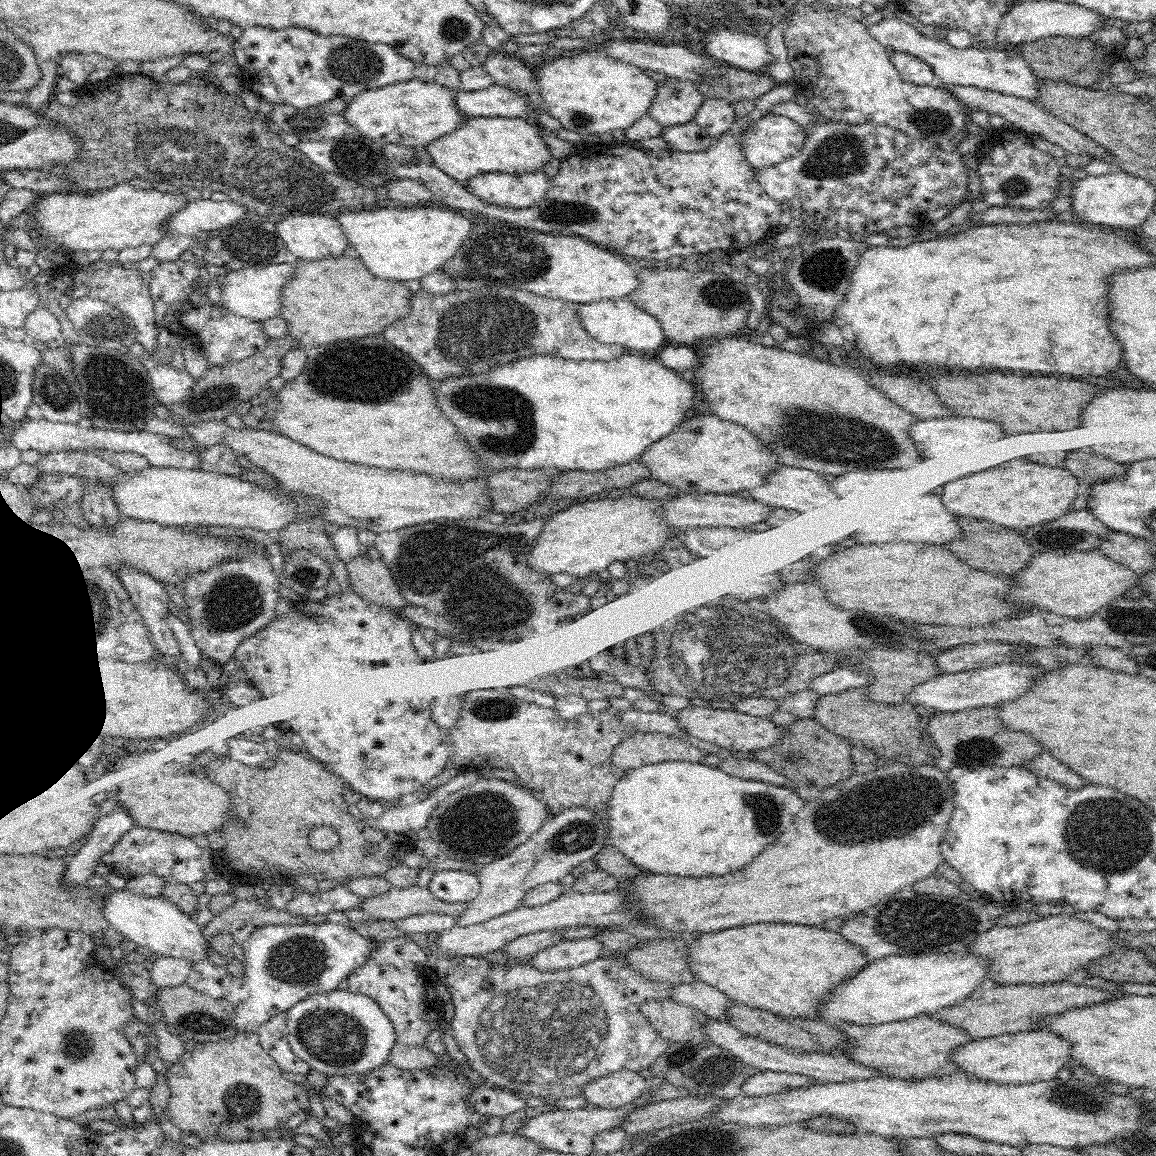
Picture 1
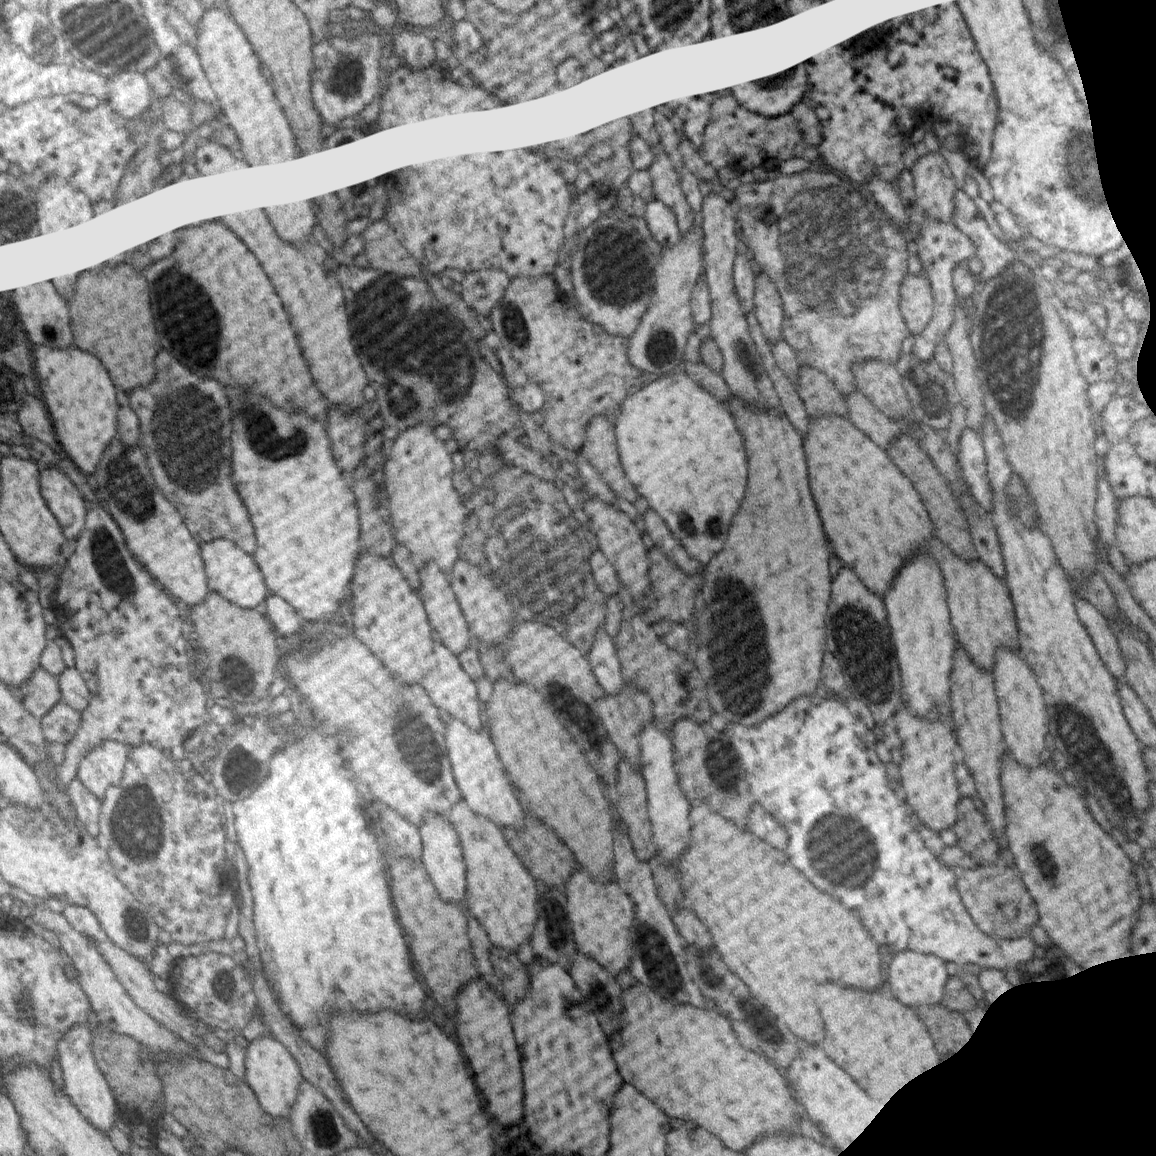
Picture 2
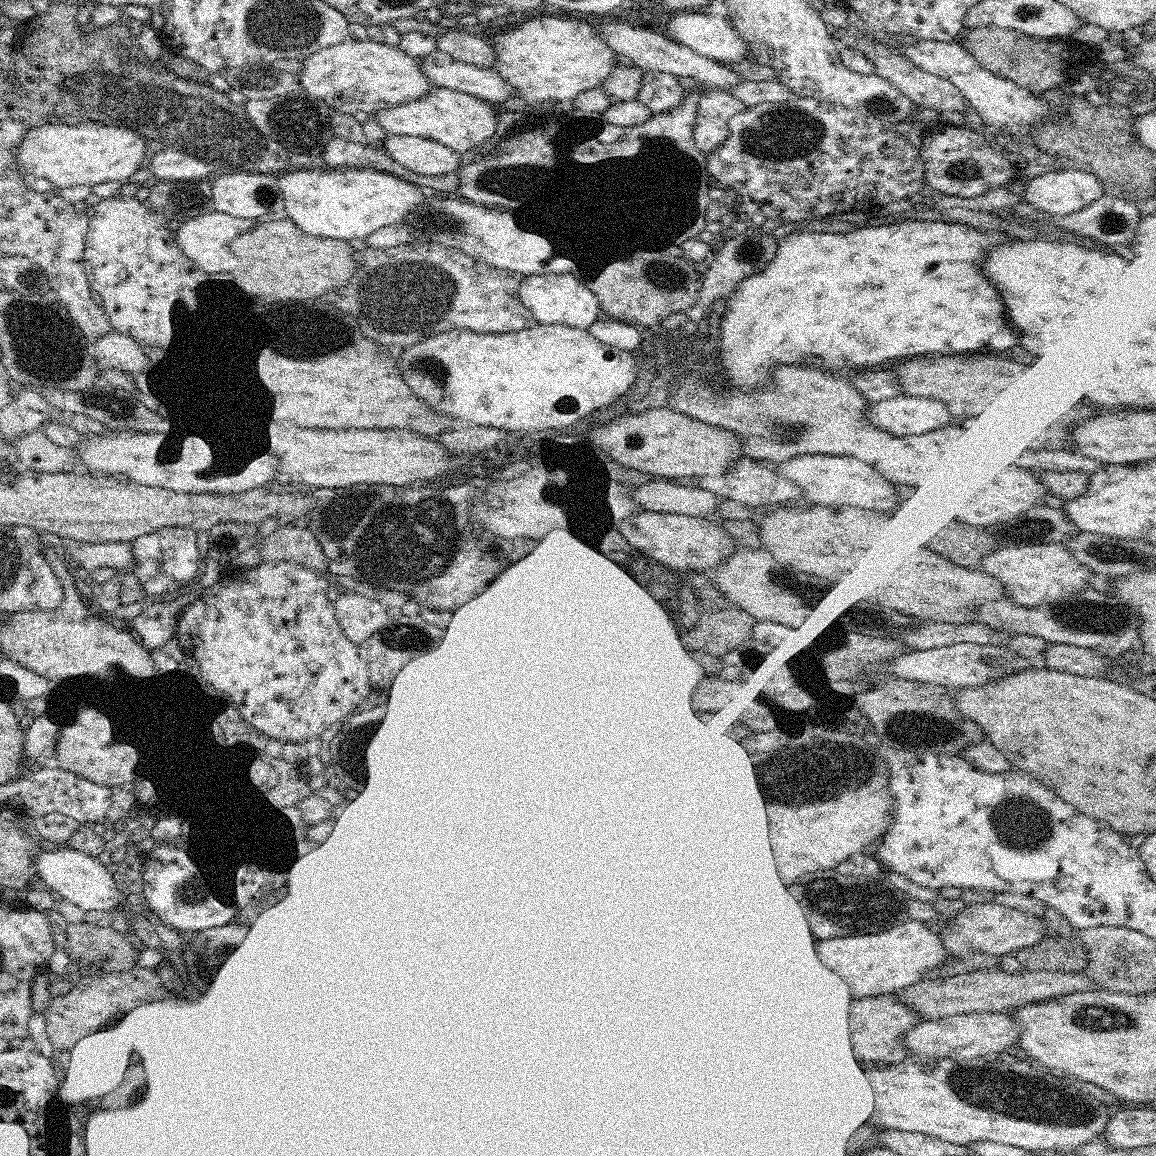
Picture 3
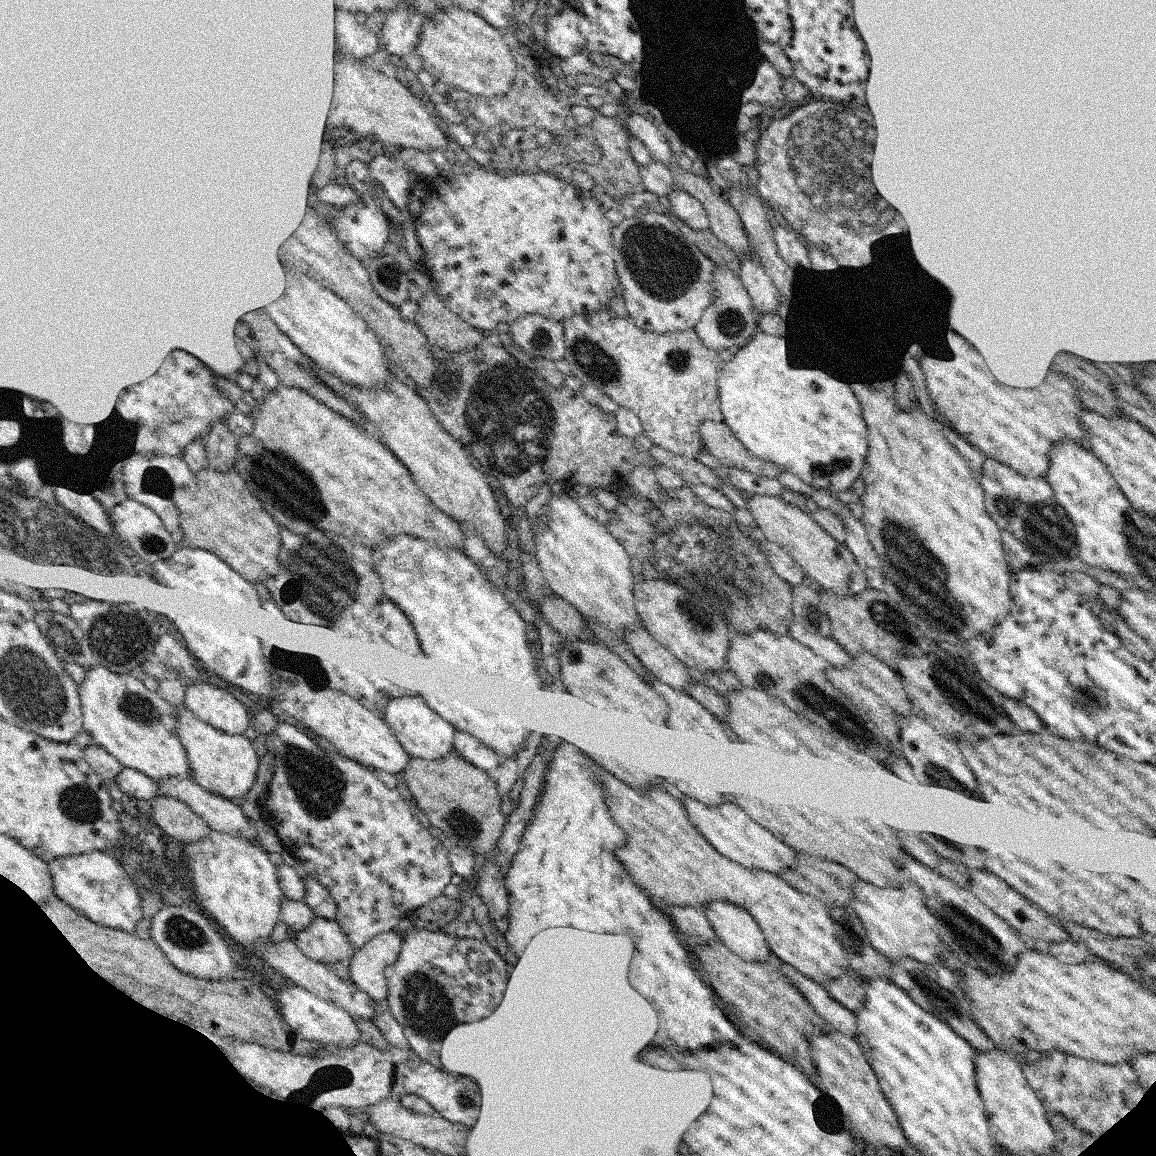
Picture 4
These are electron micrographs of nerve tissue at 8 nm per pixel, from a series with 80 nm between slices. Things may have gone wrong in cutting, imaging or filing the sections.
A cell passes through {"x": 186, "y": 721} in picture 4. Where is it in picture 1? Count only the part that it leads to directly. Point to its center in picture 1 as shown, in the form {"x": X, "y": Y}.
{"x": 512, "y": 146}

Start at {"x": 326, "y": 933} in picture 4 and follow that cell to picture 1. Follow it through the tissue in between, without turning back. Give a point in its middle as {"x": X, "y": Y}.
{"x": 716, "y": 116}

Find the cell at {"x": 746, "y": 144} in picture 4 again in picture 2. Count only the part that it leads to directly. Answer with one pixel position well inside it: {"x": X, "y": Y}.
{"x": 706, "y": 174}

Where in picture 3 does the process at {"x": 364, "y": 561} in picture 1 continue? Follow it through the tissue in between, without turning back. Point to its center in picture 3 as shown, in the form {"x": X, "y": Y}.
{"x": 287, "y": 544}

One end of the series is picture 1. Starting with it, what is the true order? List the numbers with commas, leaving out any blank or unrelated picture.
1, 2, 3, 4

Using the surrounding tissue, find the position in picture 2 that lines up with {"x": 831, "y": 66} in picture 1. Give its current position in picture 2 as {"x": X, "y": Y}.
{"x": 48, "y": 841}

